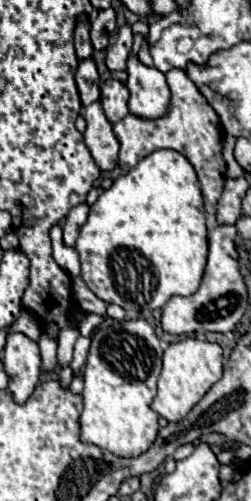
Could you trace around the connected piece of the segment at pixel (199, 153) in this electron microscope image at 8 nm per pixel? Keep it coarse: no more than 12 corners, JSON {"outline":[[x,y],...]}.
{"outline":[[181,69],[167,71],[171,109],[113,125],[119,167],[157,149],[195,167],[207,221],[225,185],[219,115]]}

